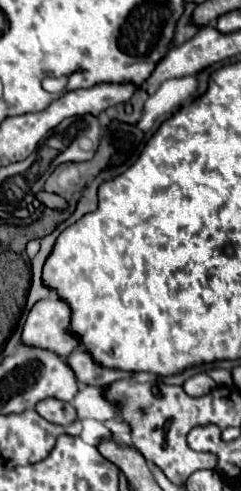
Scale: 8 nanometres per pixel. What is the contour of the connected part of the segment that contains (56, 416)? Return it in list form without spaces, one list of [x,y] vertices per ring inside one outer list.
[[[44,399],[42,403],[38,403],[36,411],[50,423],[56,423],[56,425],[70,425],[74,419],[76,419],[76,411],[70,403],[64,403],[64,401],[58,401],[58,399]]]

